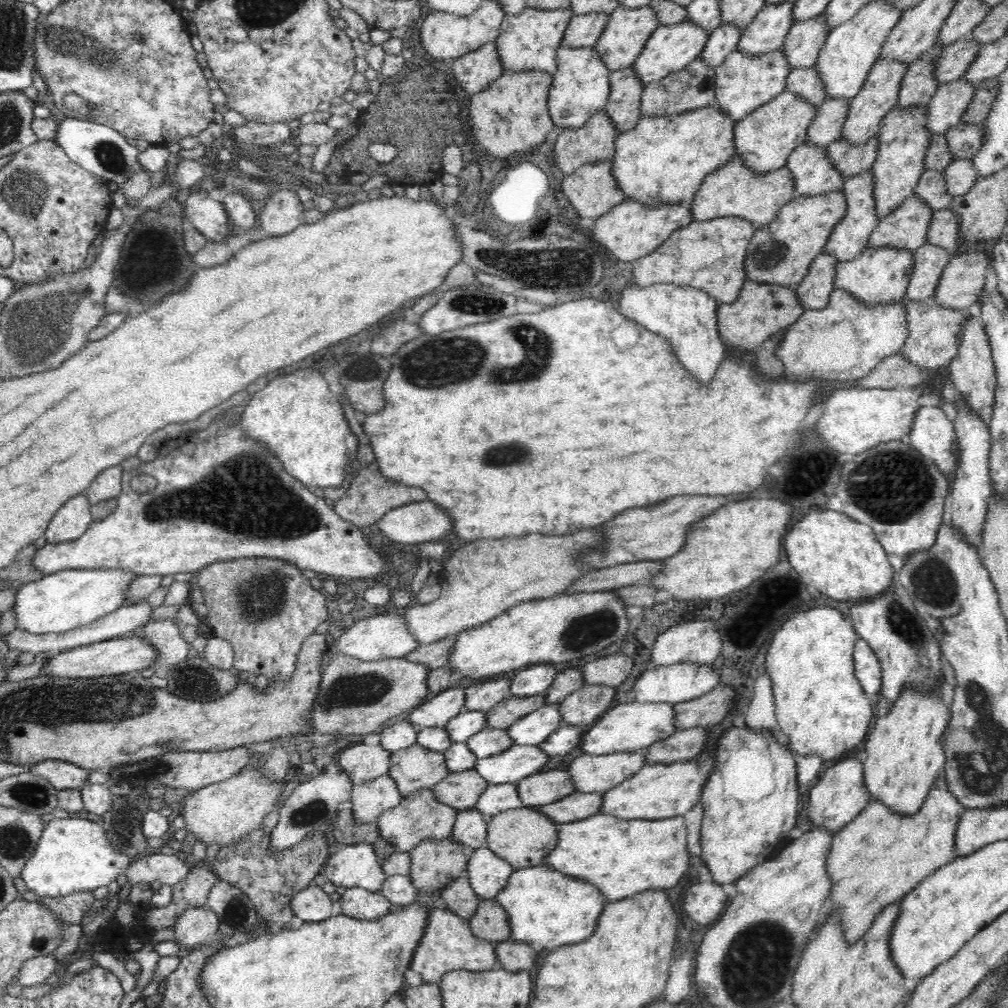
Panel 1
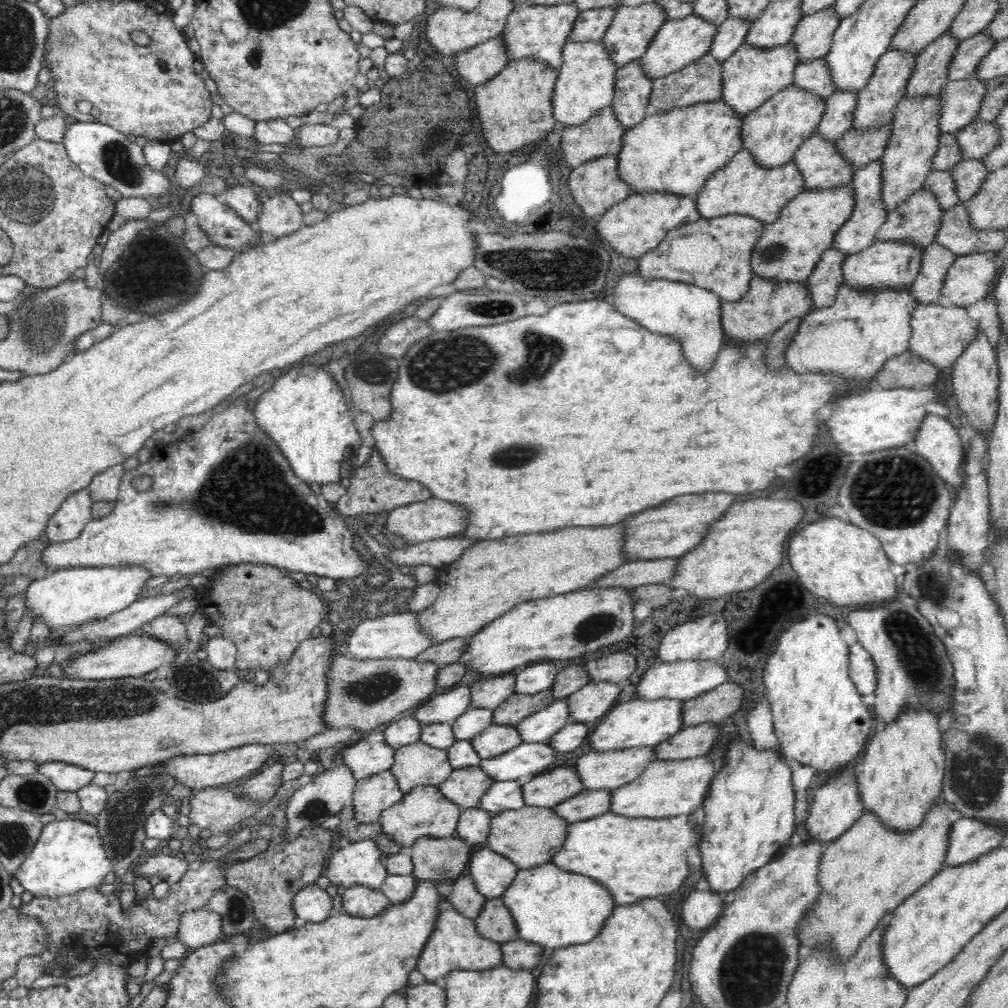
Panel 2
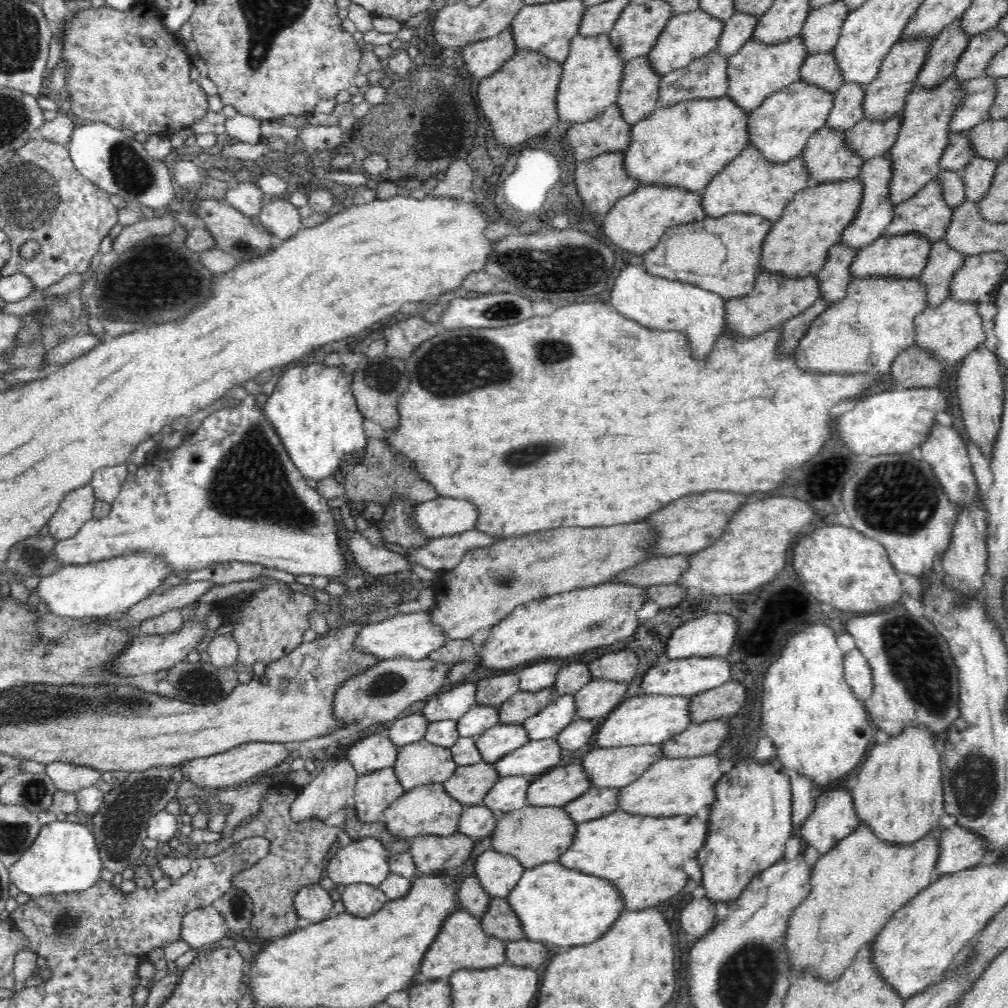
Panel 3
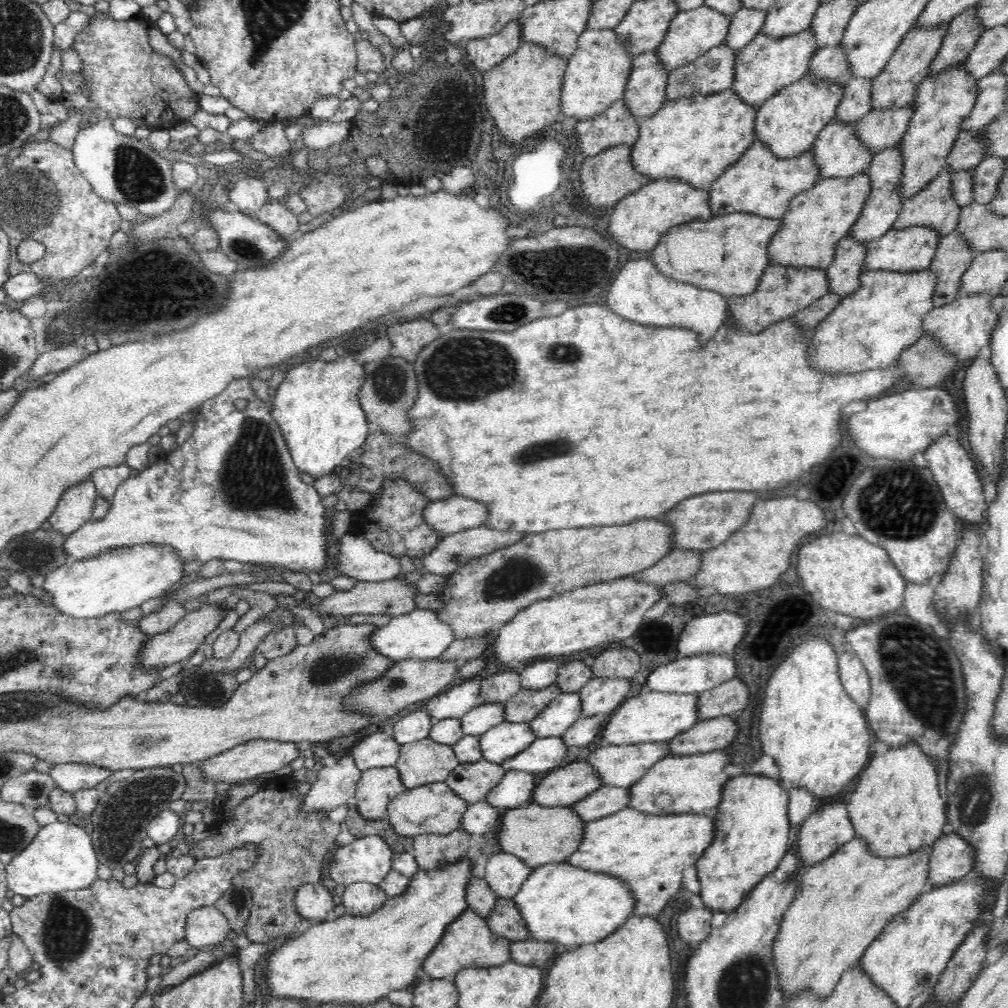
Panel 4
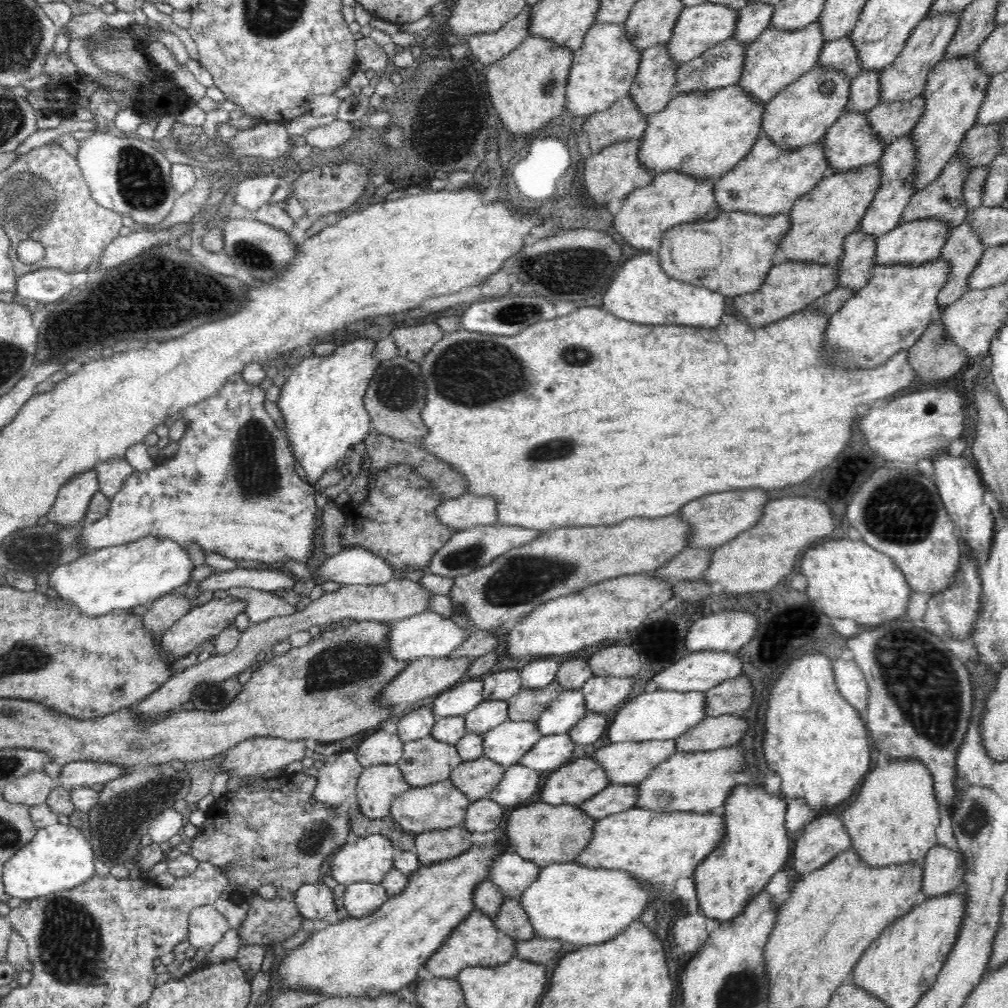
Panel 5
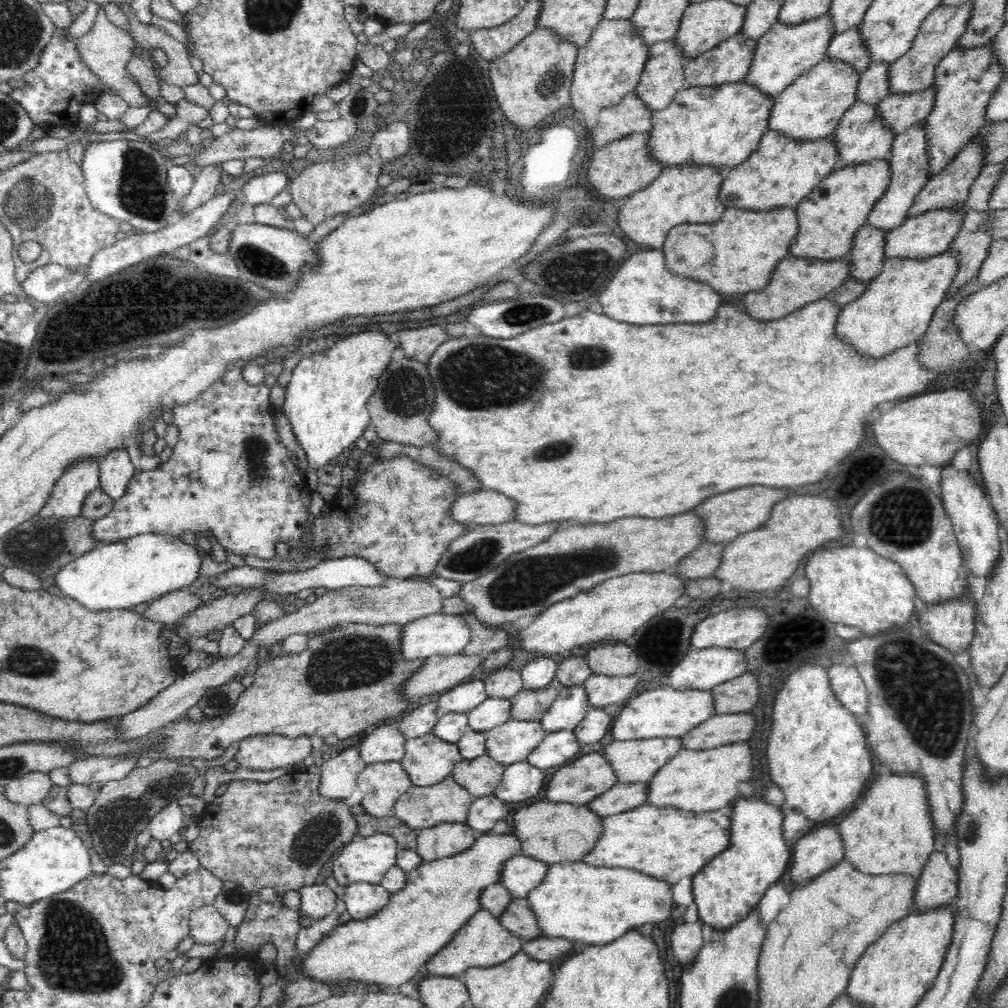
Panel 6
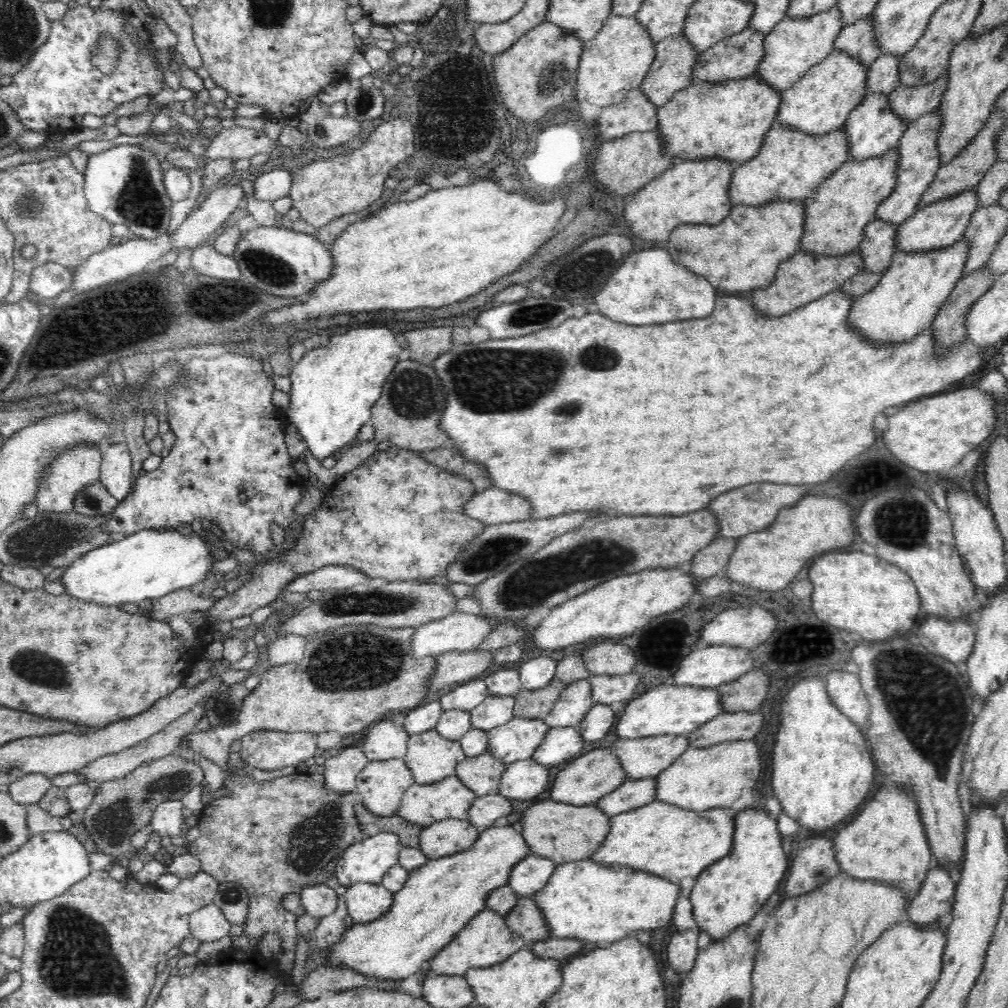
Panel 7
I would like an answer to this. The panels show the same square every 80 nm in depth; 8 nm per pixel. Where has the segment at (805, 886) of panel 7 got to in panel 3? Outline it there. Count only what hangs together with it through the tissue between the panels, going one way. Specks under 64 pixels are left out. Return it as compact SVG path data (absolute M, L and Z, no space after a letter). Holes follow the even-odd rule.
M836 787L835 790L823 792L816 799L814 810L804 820L800 832L806 851L816 857L833 849L845 836L852 833L859 824L860 819L858 819L858 813L854 809L854 799L852 799L850 790Z

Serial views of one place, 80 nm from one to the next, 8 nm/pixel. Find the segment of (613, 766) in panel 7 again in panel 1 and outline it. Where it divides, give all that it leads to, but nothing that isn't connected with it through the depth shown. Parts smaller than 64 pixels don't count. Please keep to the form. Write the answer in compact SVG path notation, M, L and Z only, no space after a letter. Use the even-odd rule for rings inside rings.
M552 769L520 779L517 791L524 806L537 807L568 796L575 791L575 786L566 771Z

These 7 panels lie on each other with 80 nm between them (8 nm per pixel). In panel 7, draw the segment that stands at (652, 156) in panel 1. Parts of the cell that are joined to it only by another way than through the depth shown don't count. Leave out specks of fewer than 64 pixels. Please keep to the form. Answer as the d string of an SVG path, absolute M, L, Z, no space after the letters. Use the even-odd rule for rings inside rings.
M756 75L727 81L694 80L658 110L657 130L665 136L664 153L674 155L677 163L706 158L746 163L757 156L764 137L775 126L781 102L780 89Z

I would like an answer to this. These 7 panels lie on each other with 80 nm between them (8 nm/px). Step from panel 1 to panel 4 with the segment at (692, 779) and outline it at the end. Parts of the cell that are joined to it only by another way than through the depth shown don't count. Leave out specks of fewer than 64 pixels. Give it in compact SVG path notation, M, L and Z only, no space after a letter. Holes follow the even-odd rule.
M716 749L706 753L688 755L668 755L658 761L646 774L632 786L629 786L628 808L640 810L648 814L680 814L680 812L702 813L710 807L716 807L722 799L722 790L726 781L730 778L724 771L726 764L730 762L730 757L725 749Z

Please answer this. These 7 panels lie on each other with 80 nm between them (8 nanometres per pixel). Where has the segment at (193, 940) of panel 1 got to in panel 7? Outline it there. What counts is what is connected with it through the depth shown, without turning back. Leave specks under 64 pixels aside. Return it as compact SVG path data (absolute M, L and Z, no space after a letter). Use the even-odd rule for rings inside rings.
M213 902L195 910L189 916L191 936L202 942L220 940L230 932L231 922Z

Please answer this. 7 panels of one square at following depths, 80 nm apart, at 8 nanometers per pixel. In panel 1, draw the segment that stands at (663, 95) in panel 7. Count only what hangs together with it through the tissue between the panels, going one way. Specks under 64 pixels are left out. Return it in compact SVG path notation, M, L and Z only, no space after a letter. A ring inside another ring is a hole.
M631 66L609 74L610 99L603 107L618 134L633 130L642 118L640 102L645 85Z

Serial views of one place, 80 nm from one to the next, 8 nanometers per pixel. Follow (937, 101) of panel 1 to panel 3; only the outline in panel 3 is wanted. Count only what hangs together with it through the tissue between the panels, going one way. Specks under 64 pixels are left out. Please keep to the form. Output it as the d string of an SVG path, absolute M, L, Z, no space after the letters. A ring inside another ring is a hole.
M985 74L972 80L961 81L959 87L962 95L964 95L964 102L952 114L950 131L963 134L990 118L988 117L988 110L994 104L996 89L994 77Z

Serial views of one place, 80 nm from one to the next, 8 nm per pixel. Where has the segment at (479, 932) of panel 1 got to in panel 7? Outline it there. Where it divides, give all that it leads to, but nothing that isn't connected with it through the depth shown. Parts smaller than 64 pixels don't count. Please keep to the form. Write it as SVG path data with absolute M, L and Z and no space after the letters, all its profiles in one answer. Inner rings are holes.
M532 896L519 897L517 904L504 917L510 930L519 934L526 942L535 943L551 937L548 919Z

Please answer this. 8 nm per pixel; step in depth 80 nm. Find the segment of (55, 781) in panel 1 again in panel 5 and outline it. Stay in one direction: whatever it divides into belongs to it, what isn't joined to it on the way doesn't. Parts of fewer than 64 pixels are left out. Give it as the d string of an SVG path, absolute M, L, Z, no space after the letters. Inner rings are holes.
M92 760L70 762L61 765L60 774L57 776L59 786L66 790L74 790L80 786L92 787L120 777L126 766L94 762Z

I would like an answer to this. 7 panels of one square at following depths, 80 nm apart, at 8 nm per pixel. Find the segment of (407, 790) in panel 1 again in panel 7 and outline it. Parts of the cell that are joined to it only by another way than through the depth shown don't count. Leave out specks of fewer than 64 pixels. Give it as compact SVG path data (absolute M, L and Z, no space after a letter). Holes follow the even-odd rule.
M433 729L421 734L412 734L407 742L407 753L403 758L406 766L412 771L414 782L426 785L454 775L456 765L467 756L459 741L442 737Z

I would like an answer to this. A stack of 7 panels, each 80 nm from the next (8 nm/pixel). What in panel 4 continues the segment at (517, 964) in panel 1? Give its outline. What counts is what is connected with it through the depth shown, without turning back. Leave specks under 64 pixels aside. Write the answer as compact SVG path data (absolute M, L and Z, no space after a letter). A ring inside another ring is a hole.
M534 939L511 941L509 946L511 960L518 964L540 967L544 962L550 960L550 956L554 956L557 945L555 941Z

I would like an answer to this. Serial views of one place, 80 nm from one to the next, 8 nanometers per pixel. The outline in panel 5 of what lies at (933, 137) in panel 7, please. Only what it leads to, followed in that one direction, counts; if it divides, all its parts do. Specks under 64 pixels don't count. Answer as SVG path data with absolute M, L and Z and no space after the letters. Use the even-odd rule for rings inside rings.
M912 134L900 136L893 140L882 153L882 158L876 164L881 170L881 181L877 193L874 195L869 209L866 210L862 220L859 222L858 232L864 235L881 236L894 230L899 226L901 214L904 212L910 197L916 190L913 190L914 169L916 169L917 147L913 145Z

